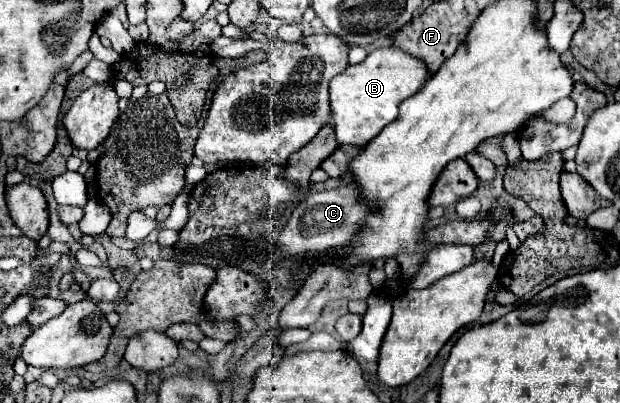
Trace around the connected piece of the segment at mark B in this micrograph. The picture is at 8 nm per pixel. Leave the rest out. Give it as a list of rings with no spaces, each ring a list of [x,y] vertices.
[[[396,47],[376,49],[362,63],[350,65],[344,73],[332,77],[330,111],[336,141],[340,145],[364,147],[372,137],[376,137],[388,123],[398,117],[400,103],[406,97],[414,95],[422,87],[426,77],[426,65]]]

